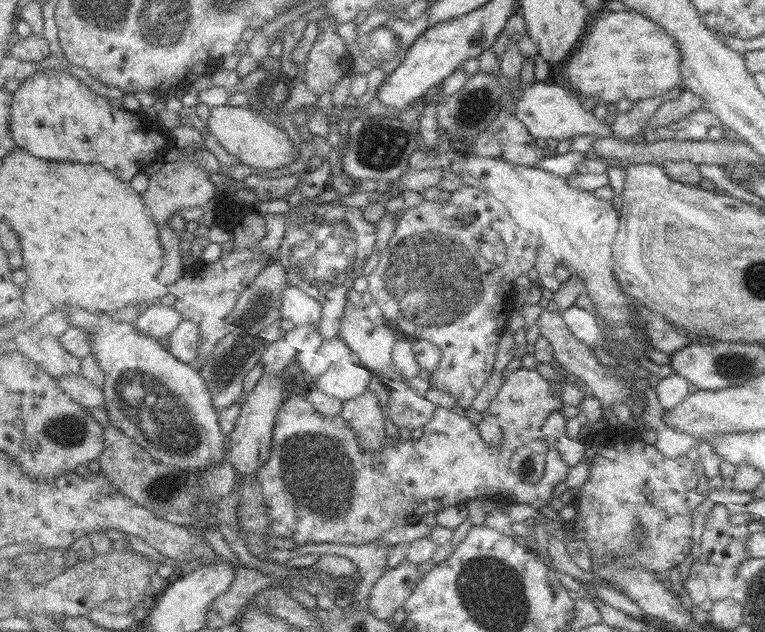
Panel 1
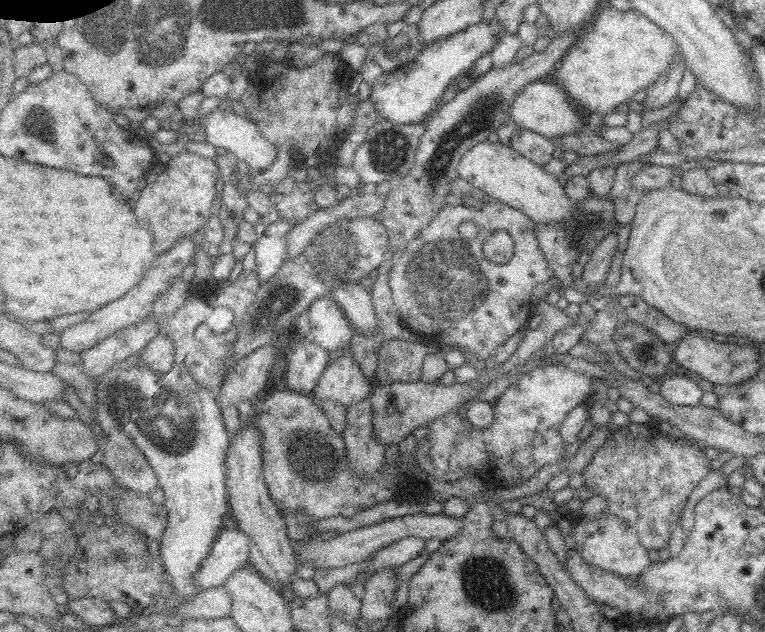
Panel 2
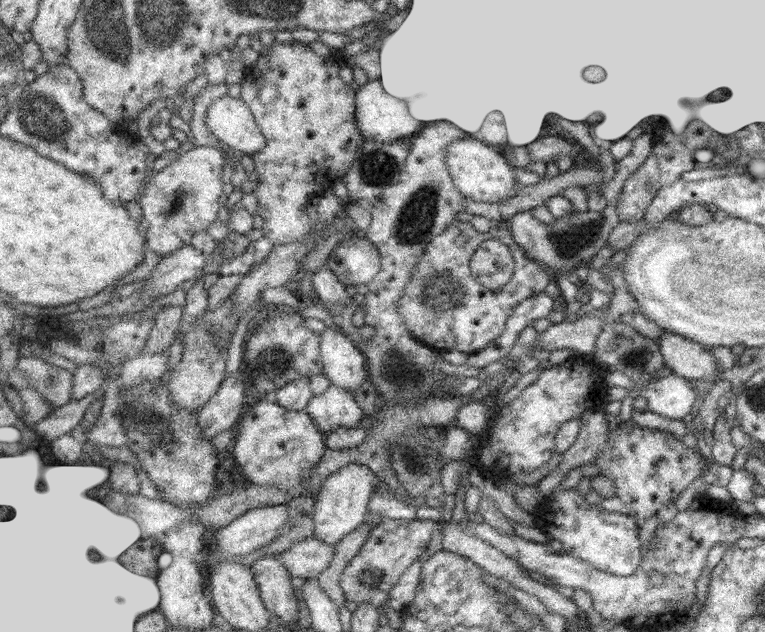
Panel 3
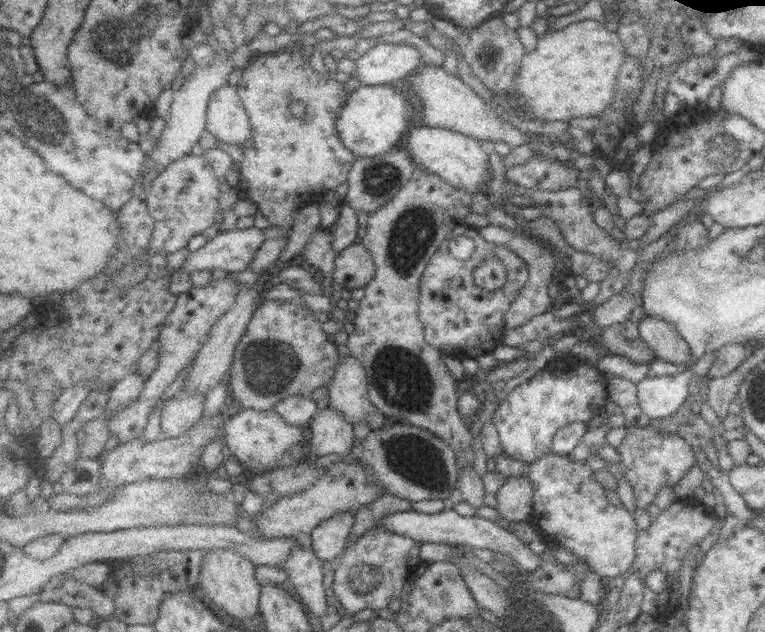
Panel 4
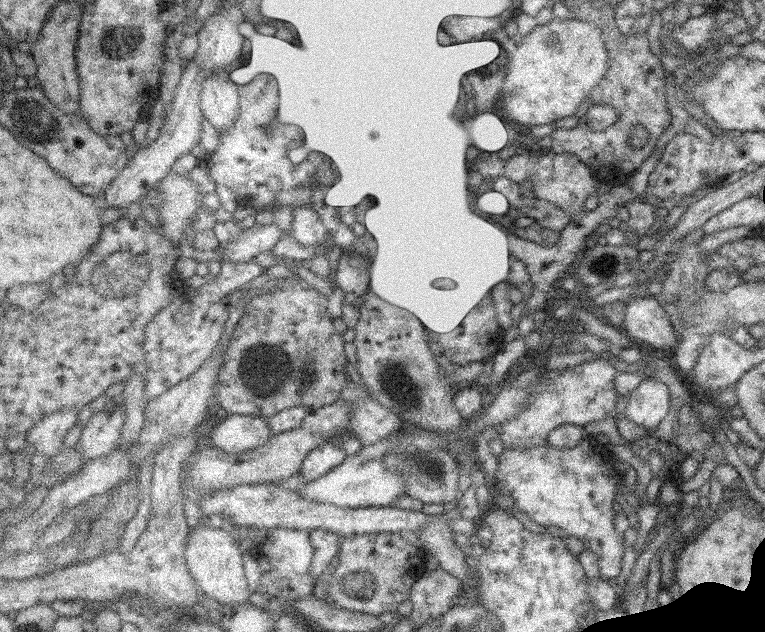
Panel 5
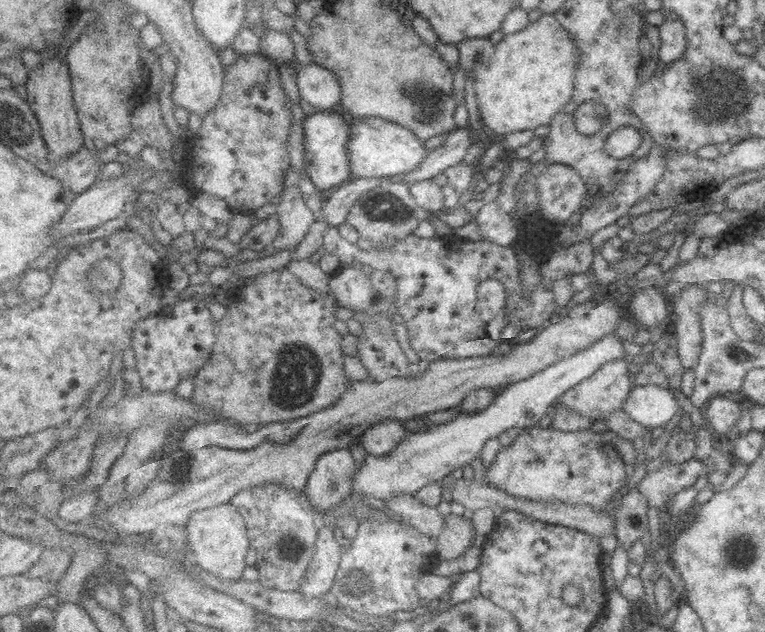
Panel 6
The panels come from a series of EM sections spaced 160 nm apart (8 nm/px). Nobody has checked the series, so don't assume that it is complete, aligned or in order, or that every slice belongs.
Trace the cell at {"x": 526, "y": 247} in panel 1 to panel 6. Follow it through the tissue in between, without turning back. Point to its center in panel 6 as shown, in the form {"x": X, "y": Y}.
{"x": 436, "y": 295}

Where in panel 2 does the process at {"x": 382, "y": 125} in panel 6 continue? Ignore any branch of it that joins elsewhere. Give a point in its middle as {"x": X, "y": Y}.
{"x": 492, "y": 168}

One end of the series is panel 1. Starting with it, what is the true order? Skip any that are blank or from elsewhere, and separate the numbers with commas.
1, 2, 3, 4, 5, 6

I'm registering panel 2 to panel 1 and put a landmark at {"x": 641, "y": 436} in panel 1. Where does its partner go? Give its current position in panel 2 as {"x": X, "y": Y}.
{"x": 656, "y": 433}

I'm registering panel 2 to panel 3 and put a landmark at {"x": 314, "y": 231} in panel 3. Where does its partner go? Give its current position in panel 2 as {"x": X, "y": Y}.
{"x": 320, "y": 224}

